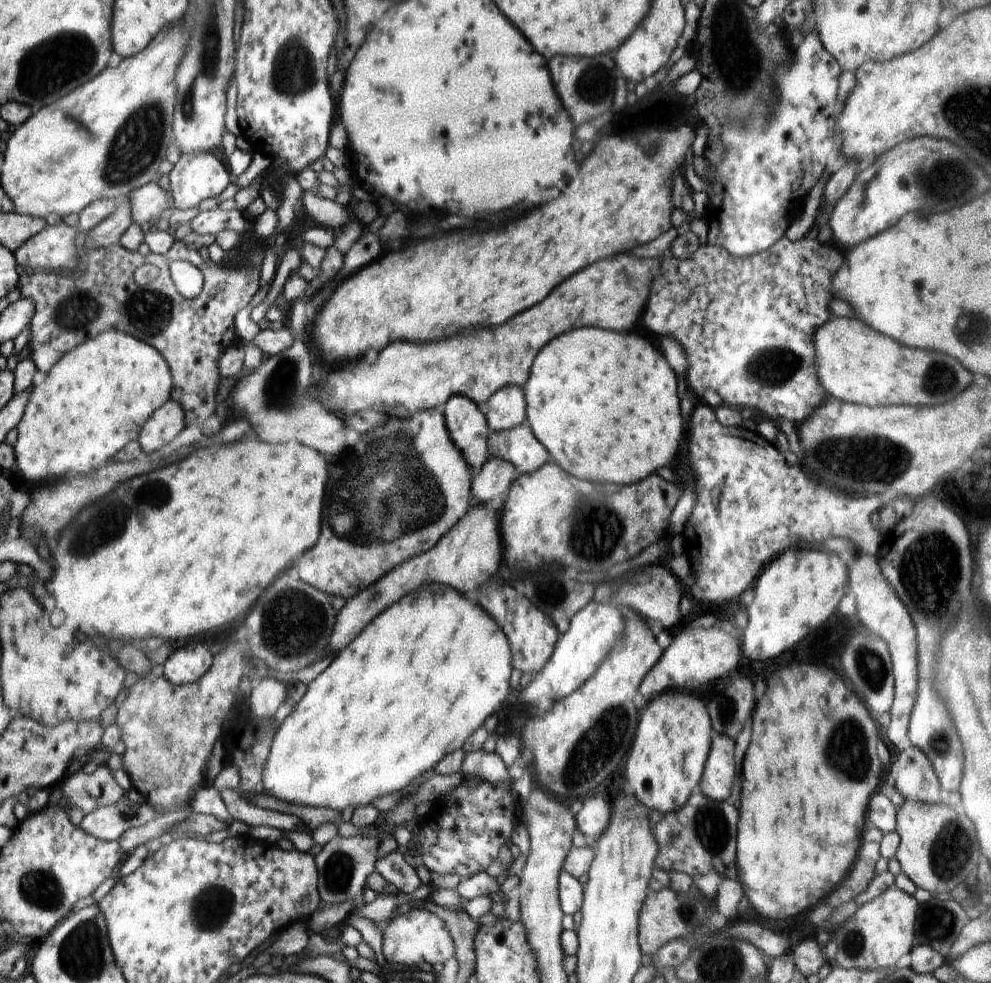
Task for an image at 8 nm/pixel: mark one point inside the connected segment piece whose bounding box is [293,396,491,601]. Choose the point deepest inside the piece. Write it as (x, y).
(404, 517)

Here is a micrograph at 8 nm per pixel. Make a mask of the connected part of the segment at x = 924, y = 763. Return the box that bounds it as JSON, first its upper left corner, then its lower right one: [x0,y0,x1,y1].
[890,746,941,804]

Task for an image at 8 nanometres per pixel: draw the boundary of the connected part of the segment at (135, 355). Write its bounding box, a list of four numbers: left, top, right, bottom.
[15,331,171,480]

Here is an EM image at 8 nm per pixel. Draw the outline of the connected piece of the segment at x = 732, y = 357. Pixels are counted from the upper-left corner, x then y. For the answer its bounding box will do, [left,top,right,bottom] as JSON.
[644,236,844,425]

